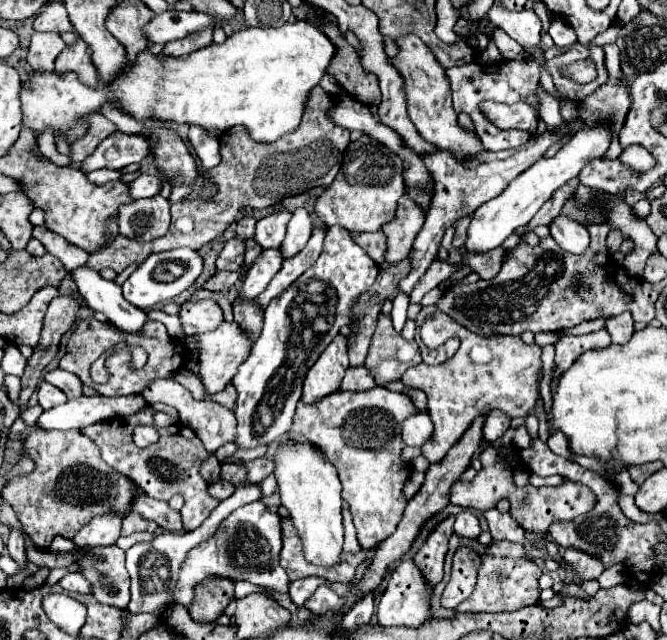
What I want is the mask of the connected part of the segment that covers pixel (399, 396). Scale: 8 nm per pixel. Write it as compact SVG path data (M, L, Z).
M374 387L362 393L346 393L346 391L334 391L326 397L322 397L316 403L298 403L296 415L294 415L294 433L306 435L310 443L314 443L330 463L338 469L338 477L342 481L342 499L350 505L350 513L354 517L354 527L358 531L358 541L362 541L364 549L374 547L378 541L384 541L392 535L396 525L402 519L404 507L408 499L404 497L404 485L412 473L410 465L402 459L402 449L406 447L402 441L402 423L408 415L418 413L414 407L410 395L406 393L394 393L386 387Z

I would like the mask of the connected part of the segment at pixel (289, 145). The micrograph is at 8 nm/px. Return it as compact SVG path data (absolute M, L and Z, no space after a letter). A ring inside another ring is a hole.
M314 87L310 93L310 103L306 105L302 125L298 131L284 135L278 143L254 143L250 135L246 135L244 127L232 127L220 135L220 163L212 167L204 175L208 181L218 185L218 195L214 199L186 199L182 203L172 205L172 225L170 231L162 239L154 239L150 243L130 241L122 235L110 239L110 245L94 251L86 263L90 269L114 269L122 273L128 265L142 265L148 255L170 251L178 247L190 247L198 251L202 245L220 237L224 229L234 221L240 209L254 207L264 209L268 205L280 203L284 197L298 195L316 185L328 187L340 171L342 155L350 143L350 131L334 125L328 119L328 109L334 107L336 99L322 91L322 87ZM328 139L332 143L328 143Z

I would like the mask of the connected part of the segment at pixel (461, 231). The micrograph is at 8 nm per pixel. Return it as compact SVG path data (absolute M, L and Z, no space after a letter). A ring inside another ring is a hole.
M466 215L466 217L462 217L462 223L456 221L456 231L454 231L454 247L456 249L462 249L466 239L468 239L468 223L470 223L470 219L472 219L472 215Z

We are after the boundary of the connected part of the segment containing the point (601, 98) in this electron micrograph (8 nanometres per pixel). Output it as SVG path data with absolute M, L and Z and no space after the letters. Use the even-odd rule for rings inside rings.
M604 45L602 49L606 53L606 69L608 69L610 79L582 101L580 117L582 117L582 121L586 121L586 125L594 125L600 119L612 121L614 137L605 158L615 159L622 152L618 140L618 131L622 129L622 123L626 119L626 111L630 109L630 95L628 95L628 87L622 79L622 71L620 71L618 47L616 45Z

